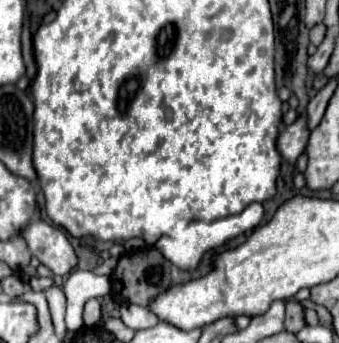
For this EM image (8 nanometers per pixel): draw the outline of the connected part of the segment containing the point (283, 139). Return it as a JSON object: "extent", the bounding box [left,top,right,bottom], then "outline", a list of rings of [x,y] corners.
{"extent":[277,115,309,165],"outline":[[[303,115],[293,125],[287,125],[277,137],[277,149],[283,157],[283,161],[293,165],[297,161],[297,157],[305,151],[307,139],[309,139],[309,131],[305,125],[305,115]]]}

